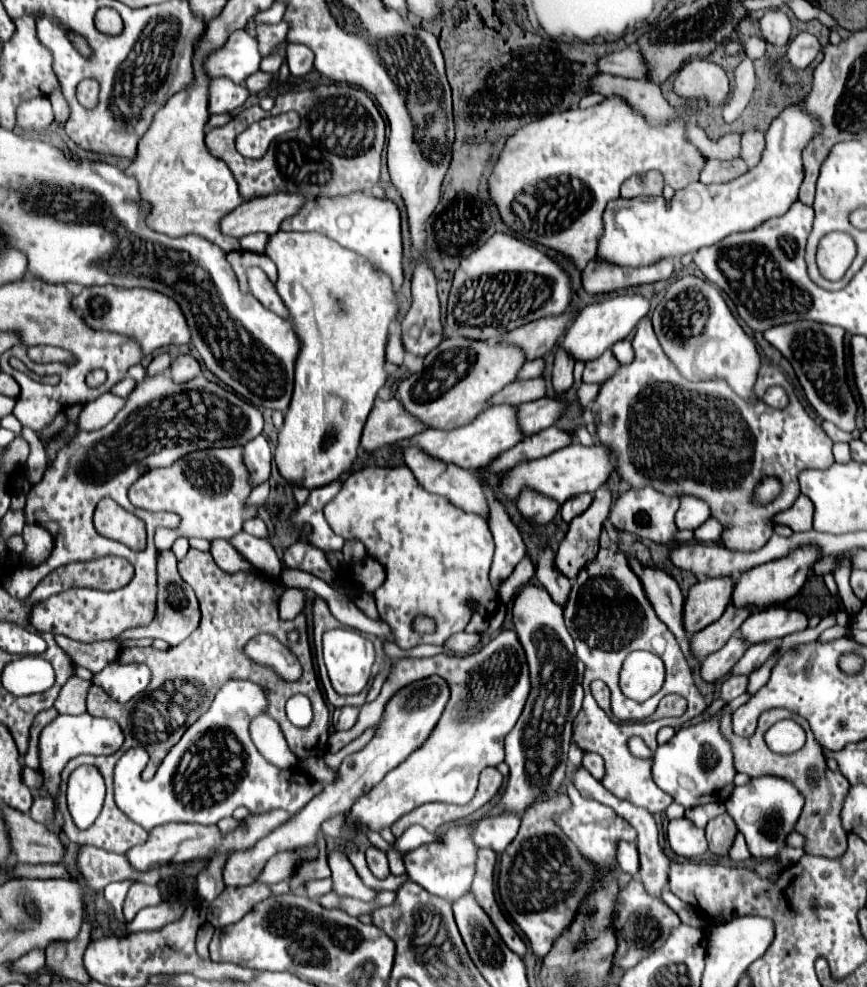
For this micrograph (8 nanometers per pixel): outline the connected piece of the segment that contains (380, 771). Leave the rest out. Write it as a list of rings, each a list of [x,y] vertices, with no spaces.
[[[437,675],[415,681],[413,685],[407,685],[399,693],[395,693],[385,707],[385,719],[377,727],[375,737],[367,743],[363,751],[347,755],[343,759],[343,763],[339,765],[339,779],[333,785],[325,785],[321,797],[315,797],[305,809],[293,815],[289,823],[281,825],[277,831],[263,837],[253,849],[245,853],[233,853],[227,859],[223,867],[225,885],[249,885],[255,882],[265,861],[275,853],[313,845],[317,833],[321,831],[321,823],[325,819],[333,815],[343,815],[347,809],[351,809],[351,805],[359,795],[363,795],[367,789],[377,785],[391,769],[395,769],[401,761],[405,761],[405,757],[409,757],[413,749],[419,749],[425,743],[429,733],[433,733],[433,727],[441,719],[447,701],[449,701],[449,683]]]

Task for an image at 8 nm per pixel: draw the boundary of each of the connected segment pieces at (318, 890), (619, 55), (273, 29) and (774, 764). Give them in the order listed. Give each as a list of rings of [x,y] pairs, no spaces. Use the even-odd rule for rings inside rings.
[[[321,879],[321,881],[311,881],[309,885],[305,885],[305,889],[307,889],[307,893],[311,893],[311,899],[319,899],[319,897],[323,897],[325,893],[329,893],[329,891],[333,891],[333,881],[331,879]]]
[[[629,45],[623,51],[605,55],[599,59],[597,65],[599,65],[601,73],[631,77],[631,79],[649,79],[647,73],[651,73],[649,61],[645,61],[645,57],[641,57],[637,45]]]
[[[281,21],[281,23],[277,23],[277,25],[259,23],[259,25],[257,25],[257,39],[259,39],[259,49],[261,49],[263,57],[269,55],[269,51],[271,51],[277,43],[285,41],[287,33],[289,33],[289,23],[287,23],[287,21]]]
[[[771,709],[771,711],[765,711],[759,717],[757,731],[751,737],[737,737],[733,733],[733,727],[731,727],[731,713],[723,711],[719,729],[721,729],[721,735],[731,743],[733,765],[735,765],[737,773],[745,773],[749,777],[755,777],[755,775],[785,777],[787,781],[791,781],[805,795],[805,799],[807,799],[805,809],[803,809],[801,819],[799,819],[795,829],[807,837],[807,843],[805,843],[807,853],[823,855],[823,857],[839,857],[841,853],[845,853],[845,849],[847,849],[847,831],[841,825],[841,803],[845,803],[845,797],[847,797],[847,791],[849,791],[851,785],[839,771],[831,771],[827,767],[823,747],[815,741],[813,733],[809,729],[809,723],[803,717],[799,717],[795,713],[789,713],[785,709]],[[781,719],[793,719],[807,733],[807,743],[799,751],[789,753],[789,755],[773,753],[763,741],[763,733],[767,731],[767,727],[771,727],[773,723],[777,723]]]

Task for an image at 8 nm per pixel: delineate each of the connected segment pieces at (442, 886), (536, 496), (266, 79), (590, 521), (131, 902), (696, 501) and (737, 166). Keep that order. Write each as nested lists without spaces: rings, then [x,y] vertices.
[[[459,825],[449,829],[443,835],[441,843],[421,845],[419,849],[405,853],[405,867],[411,881],[419,883],[425,891],[433,893],[435,897],[453,903],[471,891],[471,881],[475,875],[475,857],[477,857],[477,847],[471,841],[469,829],[465,829],[465,825]]]
[[[523,489],[519,495],[519,511],[533,525],[545,527],[551,523],[559,507],[559,501],[553,501],[551,497],[545,497],[533,489]]]
[[[257,71],[257,73],[253,73],[253,75],[249,75],[249,77],[247,77],[245,85],[247,85],[247,89],[249,89],[251,93],[259,93],[259,91],[267,89],[271,81],[273,81],[273,75],[271,75],[271,73]]]
[[[601,487],[595,491],[591,507],[569,523],[569,531],[555,555],[557,569],[569,579],[575,579],[577,573],[587,563],[591,563],[593,557],[597,557],[601,527],[609,515],[611,503],[613,503],[613,493]]]
[[[133,883],[127,893],[125,907],[123,907],[125,919],[131,921],[139,909],[149,907],[149,905],[159,905],[161,901],[163,901],[163,895],[159,887],[147,887],[143,883]]]
[[[681,495],[681,507],[675,515],[679,529],[697,529],[711,517],[711,509],[705,501],[691,495]]]
[[[709,159],[705,169],[701,171],[701,183],[729,183],[743,175],[749,167],[745,165],[743,159],[733,159],[733,161],[719,161],[719,159]]]

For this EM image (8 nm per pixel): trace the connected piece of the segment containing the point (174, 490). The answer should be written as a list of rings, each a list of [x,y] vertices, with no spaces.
[[[229,447],[229,449],[197,451],[177,461],[171,467],[149,469],[129,487],[129,501],[135,507],[147,511],[177,513],[181,517],[181,529],[177,531],[177,535],[181,537],[203,537],[207,541],[215,541],[215,539],[231,539],[243,529],[243,523],[247,519],[259,515],[259,505],[247,505],[247,497],[251,495],[251,491],[253,491],[253,483],[251,483],[251,473],[243,463],[243,451],[239,447]]]

